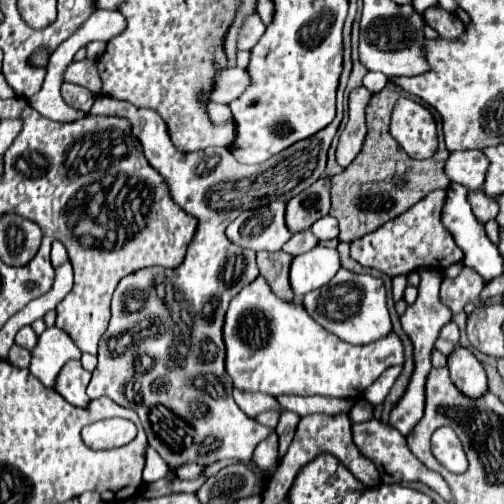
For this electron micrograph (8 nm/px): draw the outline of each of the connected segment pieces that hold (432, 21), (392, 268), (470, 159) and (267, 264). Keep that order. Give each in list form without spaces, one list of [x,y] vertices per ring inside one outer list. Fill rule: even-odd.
[[[439,5],[437,7],[431,7],[423,13],[425,21],[429,27],[433,27],[443,39],[457,39],[465,33],[465,25],[463,21],[453,21],[453,15],[445,9],[441,9]]]
[[[433,191],[409,211],[387,221],[377,231],[351,243],[351,257],[363,267],[373,267],[389,277],[405,275],[417,269],[447,269],[449,265],[463,259],[463,251],[455,245],[453,235],[441,223],[441,211],[445,205],[445,191]]]
[[[455,151],[449,155],[445,173],[453,183],[465,185],[471,191],[482,189],[489,159],[481,151]]]
[[[261,251],[257,253],[257,265],[261,275],[269,281],[273,293],[285,301],[293,301],[293,289],[289,285],[289,267],[293,257],[285,251]]]

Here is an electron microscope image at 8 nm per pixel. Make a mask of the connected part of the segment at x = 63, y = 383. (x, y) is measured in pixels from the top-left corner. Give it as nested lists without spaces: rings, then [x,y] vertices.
[[[71,359],[71,361],[65,363],[65,367],[61,369],[61,373],[57,377],[57,391],[71,405],[87,407],[89,401],[91,401],[85,393],[87,385],[89,385],[89,379],[91,379],[91,373],[85,371],[77,359]]]

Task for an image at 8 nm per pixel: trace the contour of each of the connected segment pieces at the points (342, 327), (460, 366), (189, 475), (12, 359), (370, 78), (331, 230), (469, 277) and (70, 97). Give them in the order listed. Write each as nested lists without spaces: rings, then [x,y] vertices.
[[[339,269],[335,279],[325,287],[303,297],[307,313],[327,331],[353,345],[367,345],[391,333],[391,317],[387,311],[387,289],[379,277],[361,275],[347,269]]]
[[[457,345],[455,351],[447,355],[447,369],[451,373],[451,381],[467,395],[481,397],[487,391],[487,375],[483,365],[477,361],[471,349]]]
[[[189,463],[189,465],[183,465],[183,467],[179,467],[179,469],[177,469],[177,477],[181,477],[181,479],[195,479],[195,477],[199,477],[199,475],[201,475],[201,471],[203,471],[203,469],[205,469],[203,465]]]
[[[13,345],[9,351],[9,363],[13,363],[15,367],[29,367],[31,351],[21,347],[21,345]]]
[[[369,71],[369,73],[363,77],[363,85],[365,85],[371,93],[381,91],[387,83],[389,83],[389,77],[387,77],[387,75],[381,75],[381,73],[371,73],[371,71]]]
[[[331,215],[327,217],[321,217],[313,227],[311,231],[321,239],[321,241],[327,241],[327,239],[335,239],[339,235],[339,227],[337,227],[337,219],[333,219]]]
[[[463,267],[459,277],[445,279],[441,283],[441,301],[453,311],[459,313],[467,303],[475,303],[483,291],[485,283],[481,275],[473,273],[469,267]]]
[[[63,83],[63,99],[75,107],[75,109],[81,109],[83,113],[89,113],[93,101],[95,101],[95,93],[91,93],[89,89],[81,87],[81,85],[73,85],[73,83]]]

